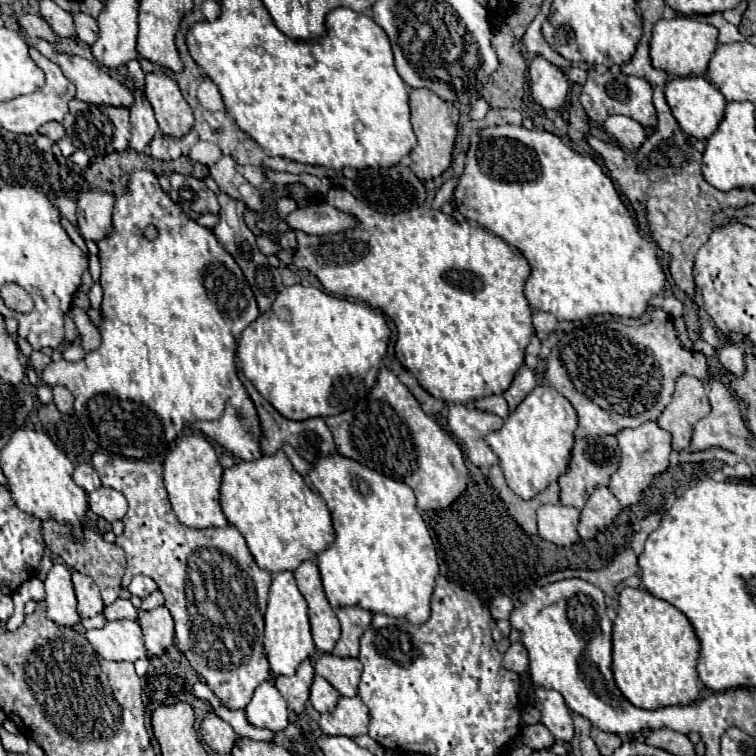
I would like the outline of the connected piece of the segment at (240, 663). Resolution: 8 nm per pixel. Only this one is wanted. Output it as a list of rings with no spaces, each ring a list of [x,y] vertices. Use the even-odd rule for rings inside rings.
[[[94,453],[92,465],[98,471],[102,485],[124,493],[128,499],[128,513],[124,521],[124,533],[116,537],[126,553],[128,565],[122,577],[122,587],[130,583],[134,575],[148,575],[156,581],[166,599],[176,625],[176,645],[186,655],[192,669],[196,669],[220,703],[228,709],[244,709],[252,699],[254,689],[270,679],[270,663],[262,645],[264,639],[264,611],[268,605],[268,587],[272,575],[260,569],[246,545],[246,539],[234,525],[226,529],[188,529],[182,525],[168,501],[168,493],[162,479],[162,465],[146,459],[126,459],[120,455]]]

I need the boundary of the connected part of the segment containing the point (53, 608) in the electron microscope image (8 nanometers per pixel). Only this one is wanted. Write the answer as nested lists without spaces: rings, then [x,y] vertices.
[[[56,563],[44,581],[46,585],[46,603],[48,619],[64,627],[78,627],[82,617],[76,613],[76,595],[70,579],[70,569],[62,563]]]

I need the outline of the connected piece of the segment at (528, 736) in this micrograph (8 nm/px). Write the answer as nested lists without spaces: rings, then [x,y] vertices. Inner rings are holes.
[[[536,723],[522,729],[522,741],[532,749],[546,749],[554,743],[554,737],[542,723]]]

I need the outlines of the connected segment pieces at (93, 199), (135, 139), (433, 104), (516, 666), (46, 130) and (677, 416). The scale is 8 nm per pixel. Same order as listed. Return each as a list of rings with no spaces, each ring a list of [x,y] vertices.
[[[80,193],[78,199],[78,229],[86,241],[98,243],[112,235],[112,207],[114,197],[108,193]]]
[[[132,89],[136,103],[130,109],[130,121],[132,121],[132,139],[130,139],[130,147],[138,153],[146,151],[150,141],[154,139],[154,135],[158,133],[158,123],[154,117],[154,111],[150,107],[150,103],[146,101],[146,97],[142,97],[136,89]]]
[[[410,89],[410,109],[412,109],[412,127],[418,137],[418,147],[414,147],[412,153],[408,155],[412,161],[408,163],[408,167],[420,181],[436,179],[452,163],[452,149],[458,133],[460,111],[456,105],[442,101],[438,95],[434,95],[428,89]]]
[[[520,641],[518,643],[512,643],[510,649],[504,653],[502,665],[508,671],[514,671],[514,673],[526,671],[526,667],[528,667],[528,651],[526,651],[526,647]]]
[[[52,121],[52,123],[42,125],[42,127],[38,129],[38,133],[40,133],[40,135],[46,135],[46,137],[52,139],[52,141],[58,141],[58,139],[64,137],[64,127],[62,127],[62,123]]]
[[[682,375],[676,381],[672,403],[662,411],[658,425],[672,435],[674,451],[686,451],[692,439],[692,427],[704,415],[708,415],[710,403],[702,381],[690,375]]]

